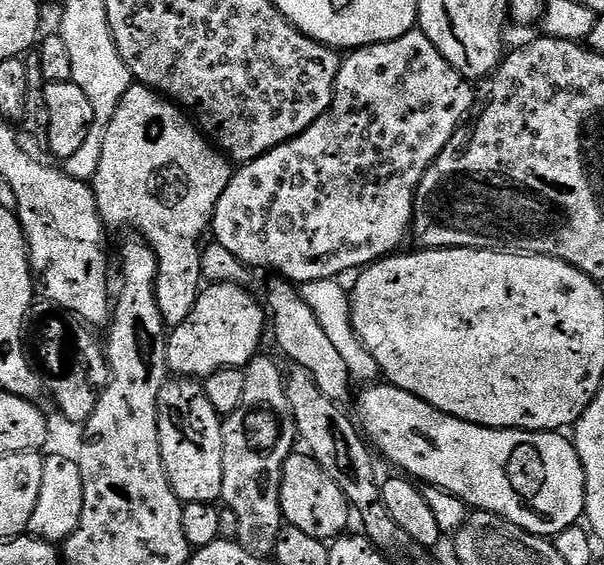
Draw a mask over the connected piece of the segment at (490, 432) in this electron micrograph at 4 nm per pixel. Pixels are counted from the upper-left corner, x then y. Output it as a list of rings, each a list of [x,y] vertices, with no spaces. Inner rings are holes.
[[[371,385],[364,391],[367,392],[365,392],[359,399],[359,415],[357,414],[358,422],[361,424],[362,434],[370,440],[373,444],[374,450],[378,452],[380,456],[383,454],[393,466],[400,467],[400,469],[403,470],[400,472],[402,472],[404,476],[410,477],[415,481],[424,479],[422,482],[426,484],[426,486],[440,487],[449,493],[453,493],[458,499],[460,499],[460,501],[466,503],[468,508],[476,511],[488,511],[494,515],[499,515],[503,519],[508,519],[513,525],[517,525],[521,529],[525,529],[534,535],[556,537],[570,527],[576,526],[576,524],[584,518],[585,473],[583,472],[583,466],[581,465],[581,457],[577,453],[574,442],[572,442],[568,436],[566,439],[566,434],[556,433],[553,431],[520,431],[518,429],[482,427],[476,423],[461,421],[449,413],[441,413],[433,405],[421,401],[421,397],[417,397],[413,393],[403,391],[399,387],[393,387],[390,385]]]

